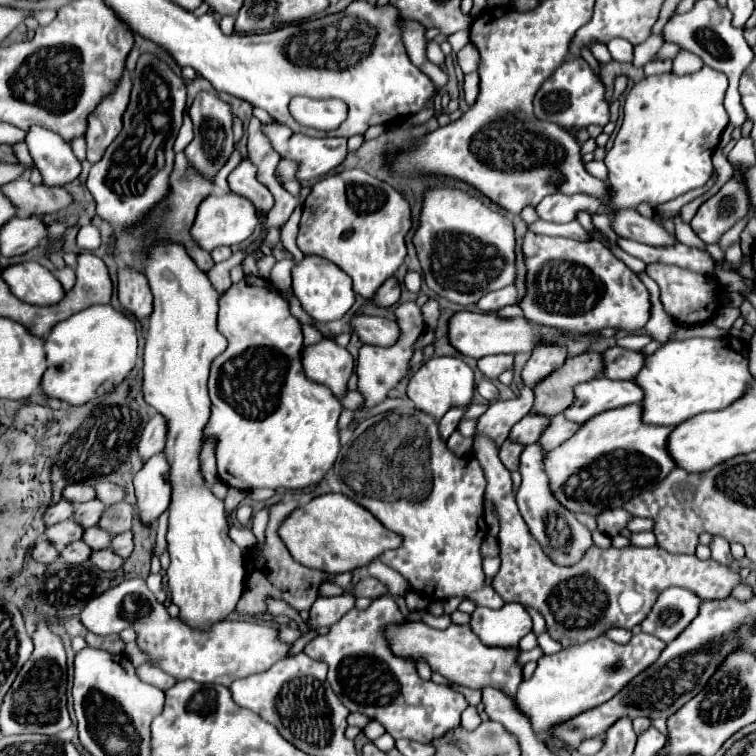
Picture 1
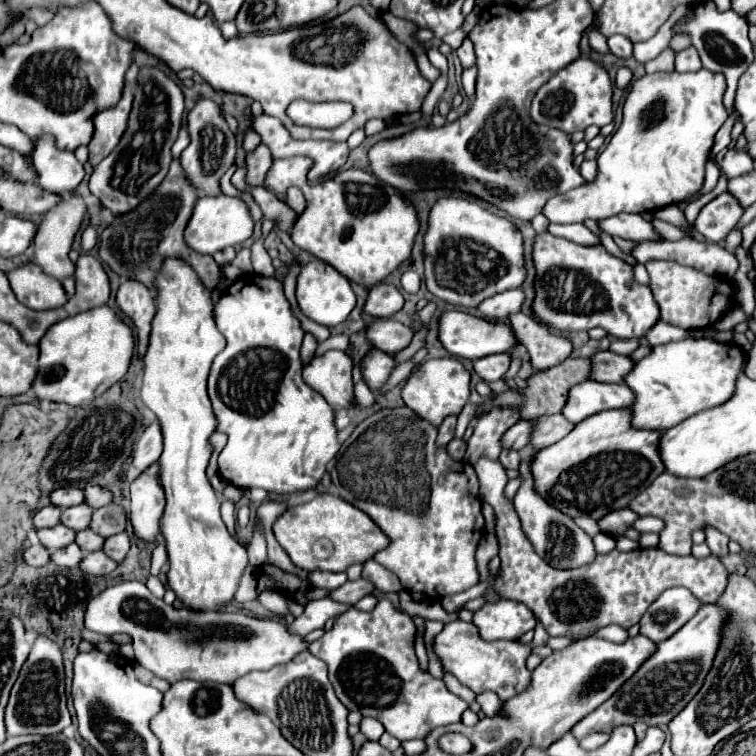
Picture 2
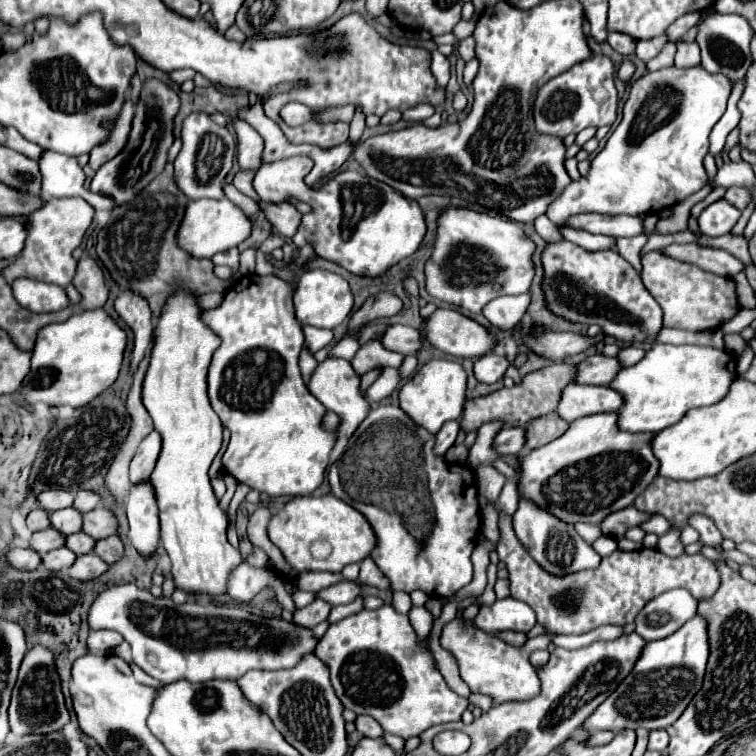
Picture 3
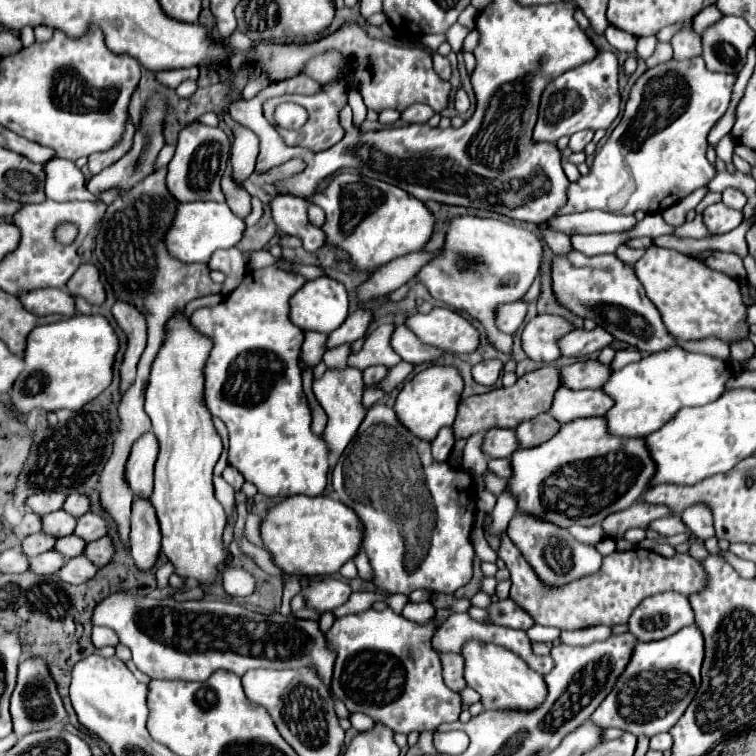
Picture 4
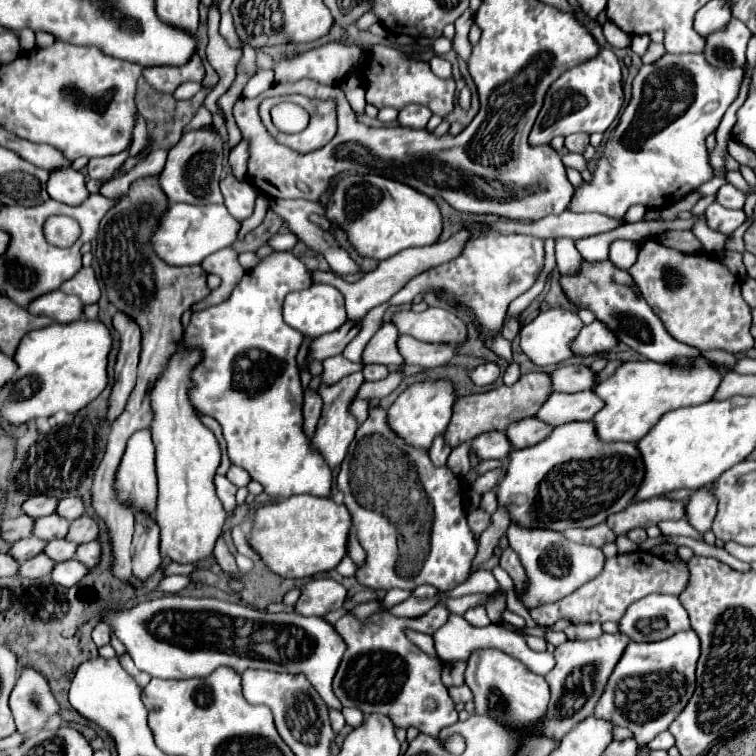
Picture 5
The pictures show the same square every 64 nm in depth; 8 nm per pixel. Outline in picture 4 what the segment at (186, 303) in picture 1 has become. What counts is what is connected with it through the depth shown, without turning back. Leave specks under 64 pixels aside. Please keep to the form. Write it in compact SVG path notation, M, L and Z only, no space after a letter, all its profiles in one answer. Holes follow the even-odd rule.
M184 314L176 316L176 320L168 324L166 342L162 344L156 356L146 386L146 414L152 420L152 432L160 446L156 460L156 474L154 474L154 494L150 502L156 510L156 518L162 530L162 552L174 564L176 574L198 582L214 582L216 572L220 566L224 566L226 558L222 552L222 532L226 526L226 512L222 504L216 500L212 486L212 470L222 454L222 440L210 422L210 412L202 404L202 368L206 364L210 350L212 342L206 336L200 336L192 328L190 320L184 318Z

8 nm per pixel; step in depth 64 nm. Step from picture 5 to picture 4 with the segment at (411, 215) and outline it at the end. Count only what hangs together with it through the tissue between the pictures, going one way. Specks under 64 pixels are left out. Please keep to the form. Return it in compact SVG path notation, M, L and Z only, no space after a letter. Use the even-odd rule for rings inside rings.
M342 172L322 194L314 194L308 200L326 212L326 224L322 230L326 232L328 244L346 250L358 270L372 272L404 252L422 250L434 234L436 218L422 200L398 186L362 174Z

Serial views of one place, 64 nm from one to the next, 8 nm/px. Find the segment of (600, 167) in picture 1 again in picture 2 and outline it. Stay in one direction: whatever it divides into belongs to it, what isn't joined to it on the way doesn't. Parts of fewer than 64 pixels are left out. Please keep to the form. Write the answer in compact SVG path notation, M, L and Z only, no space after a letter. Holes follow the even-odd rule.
M585 160L580 165L580 173L587 180L592 181L598 173L598 167L596 160Z

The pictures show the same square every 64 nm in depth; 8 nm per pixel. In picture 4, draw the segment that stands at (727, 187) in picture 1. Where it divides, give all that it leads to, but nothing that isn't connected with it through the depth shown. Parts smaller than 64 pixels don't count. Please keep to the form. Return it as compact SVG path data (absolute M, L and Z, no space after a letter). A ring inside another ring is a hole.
M722 202L712 204L704 210L704 224L712 234L724 234L736 228L744 220L744 214L740 210L732 210L724 206Z

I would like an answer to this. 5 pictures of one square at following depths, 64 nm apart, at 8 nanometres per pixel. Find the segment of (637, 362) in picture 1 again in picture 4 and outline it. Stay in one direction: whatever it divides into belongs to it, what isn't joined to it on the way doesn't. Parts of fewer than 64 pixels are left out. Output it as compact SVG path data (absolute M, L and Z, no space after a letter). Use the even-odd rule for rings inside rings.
M596 360L576 362L572 366L560 368L560 378L564 388L584 390L584 388L600 388L610 376L610 366L604 366Z

